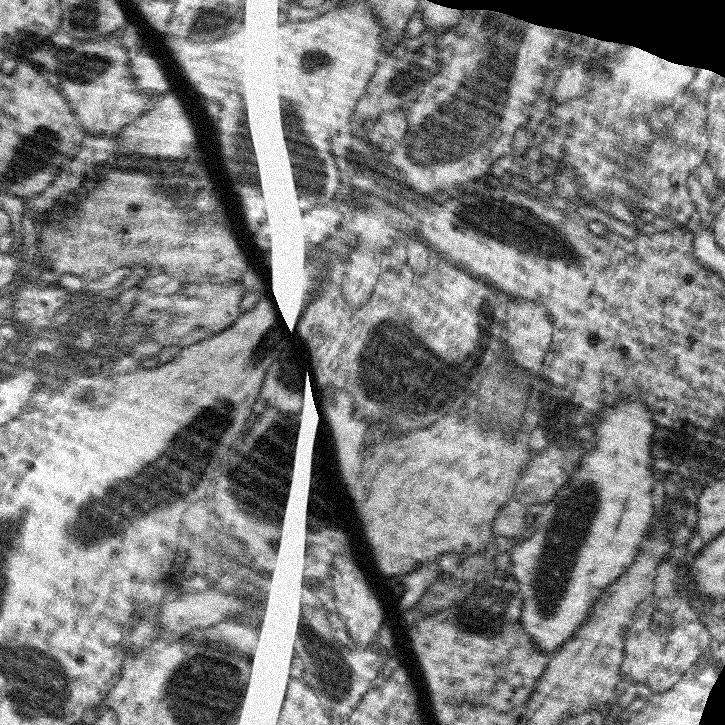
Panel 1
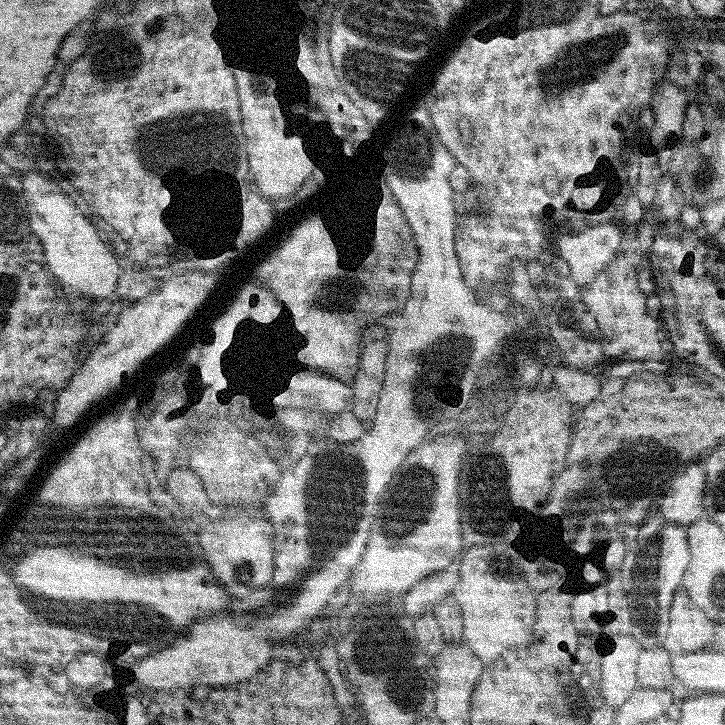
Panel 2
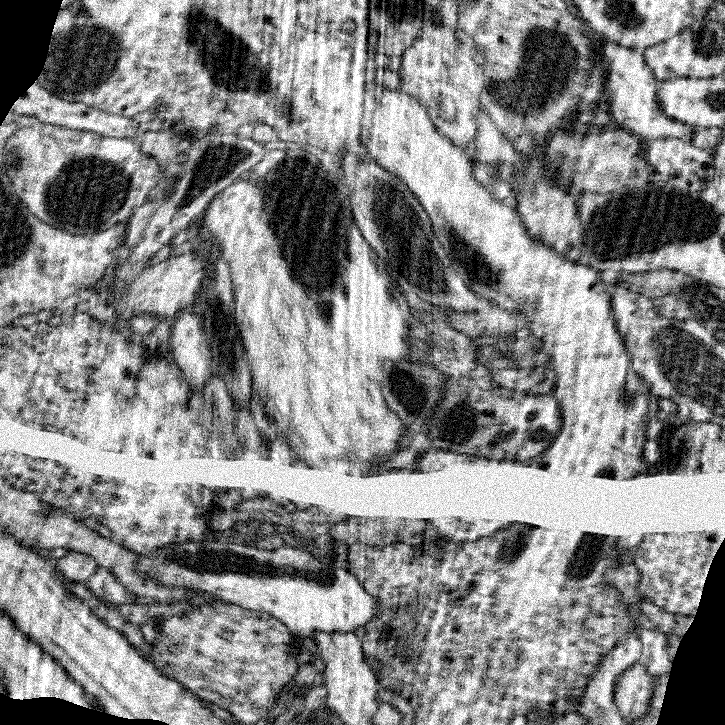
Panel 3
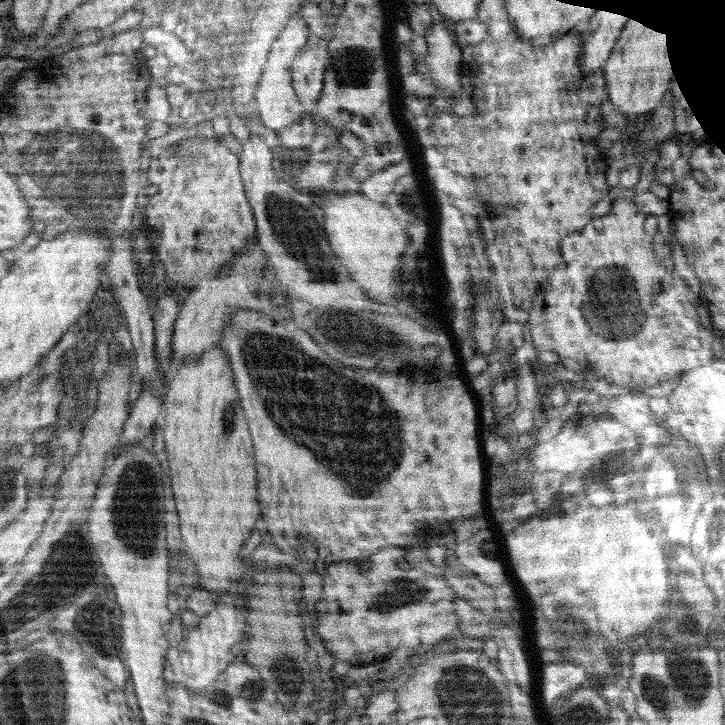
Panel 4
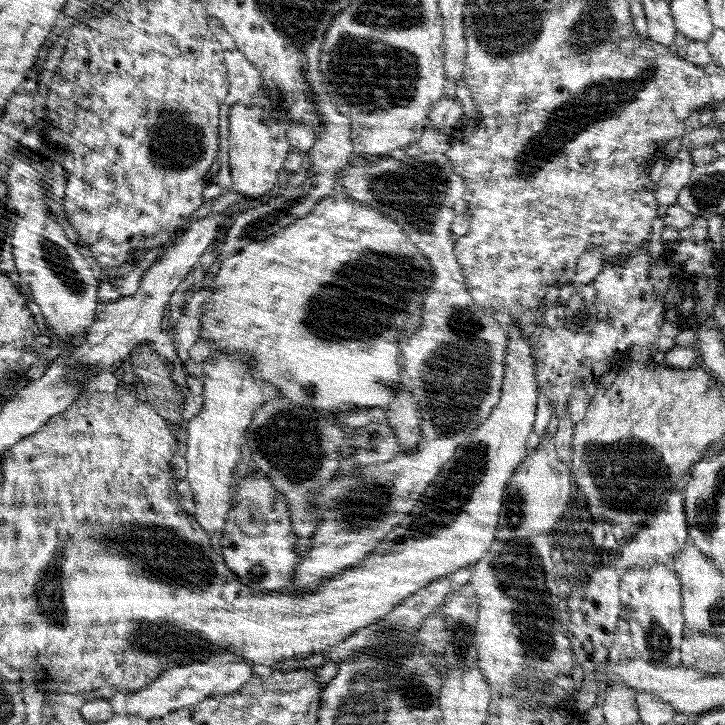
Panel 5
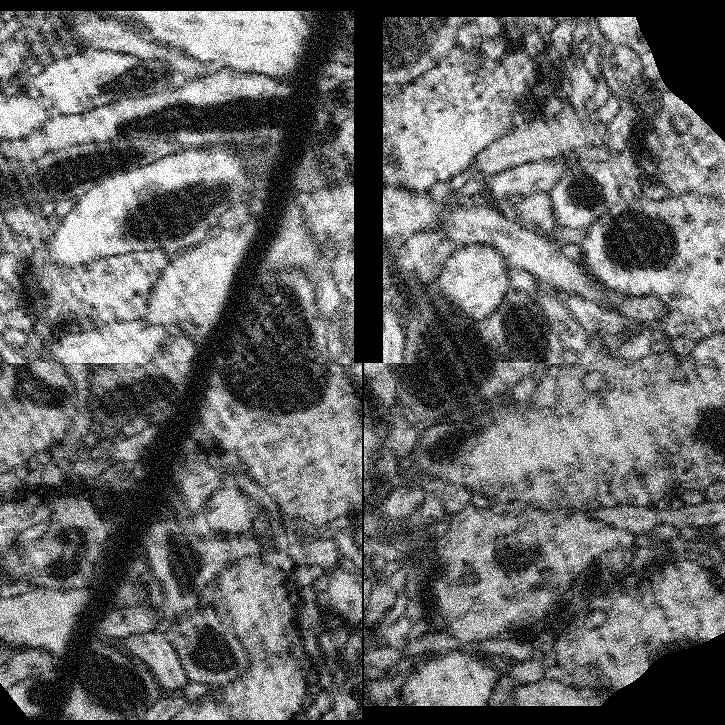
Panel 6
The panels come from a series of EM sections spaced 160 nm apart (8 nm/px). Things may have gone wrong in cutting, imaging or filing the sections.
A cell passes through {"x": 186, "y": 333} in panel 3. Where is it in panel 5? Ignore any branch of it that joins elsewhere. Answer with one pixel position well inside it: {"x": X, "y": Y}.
{"x": 132, "y": 320}

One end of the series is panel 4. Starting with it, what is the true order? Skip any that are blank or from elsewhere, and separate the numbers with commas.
4, 6, 1, 3, 5, 2

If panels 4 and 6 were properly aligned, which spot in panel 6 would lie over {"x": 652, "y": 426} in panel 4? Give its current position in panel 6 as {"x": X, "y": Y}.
{"x": 388, "y": 636}

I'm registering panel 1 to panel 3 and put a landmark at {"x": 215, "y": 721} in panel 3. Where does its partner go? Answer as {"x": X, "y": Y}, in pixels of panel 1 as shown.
{"x": 724, "y": 652}

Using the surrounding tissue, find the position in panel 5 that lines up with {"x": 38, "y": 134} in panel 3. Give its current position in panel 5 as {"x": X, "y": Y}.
{"x": 426, "y": 11}

